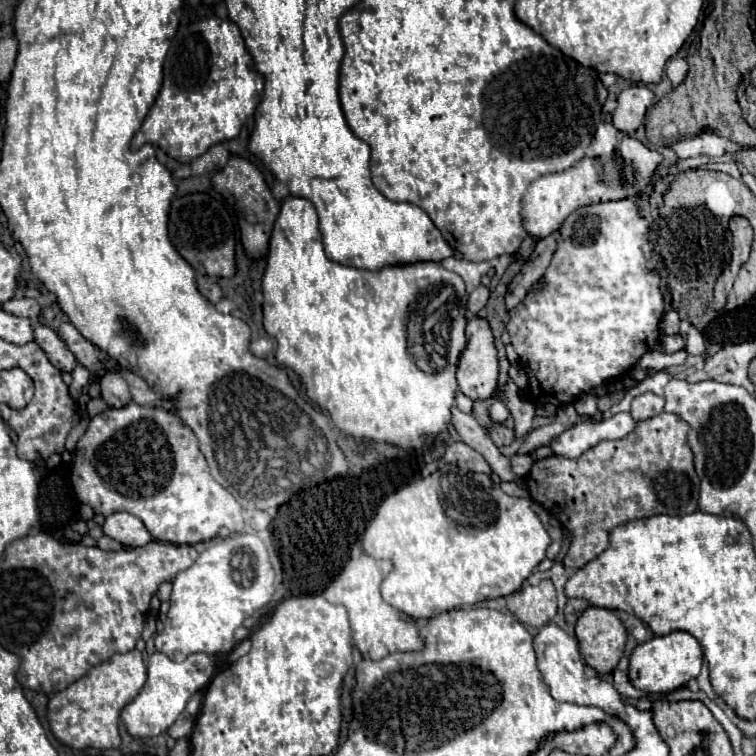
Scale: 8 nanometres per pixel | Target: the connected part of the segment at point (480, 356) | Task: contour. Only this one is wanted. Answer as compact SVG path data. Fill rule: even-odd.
M472 317L466 323L466 349L460 355L456 379L470 399L488 399L498 385L498 357L486 319Z

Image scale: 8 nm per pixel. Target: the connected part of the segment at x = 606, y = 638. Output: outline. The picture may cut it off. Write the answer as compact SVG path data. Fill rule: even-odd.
M588 607L576 621L576 639L586 665L598 673L612 673L624 655L626 627L610 611Z

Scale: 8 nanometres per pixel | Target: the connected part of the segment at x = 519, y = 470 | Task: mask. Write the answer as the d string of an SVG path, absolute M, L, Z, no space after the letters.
M514 455L512 457L512 469L520 477L526 477L530 473L532 465L534 465L534 459L530 455Z

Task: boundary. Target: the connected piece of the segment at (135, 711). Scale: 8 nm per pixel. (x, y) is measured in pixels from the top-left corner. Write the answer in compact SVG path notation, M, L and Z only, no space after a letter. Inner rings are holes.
M158 651L152 653L148 661L148 679L144 689L120 713L126 731L132 737L156 737L164 733L184 711L190 697L208 685L212 675L214 675L214 661L204 653L188 655L184 661L172 661L170 657Z

